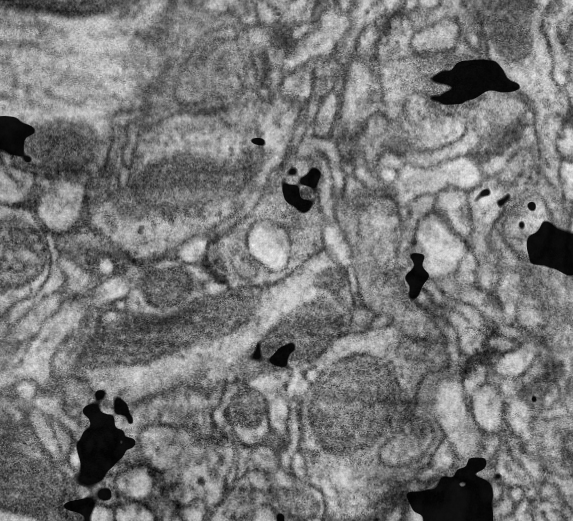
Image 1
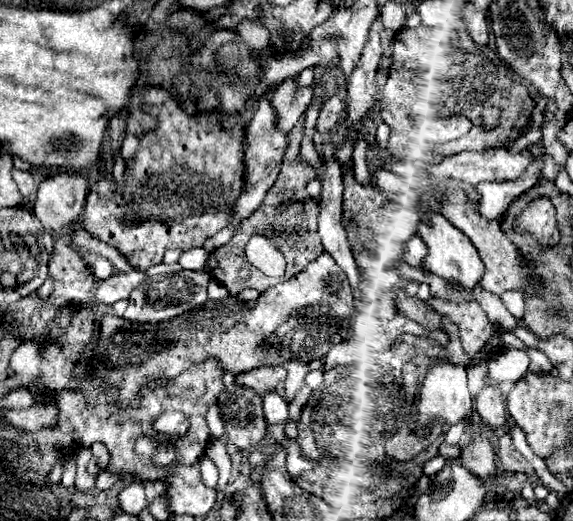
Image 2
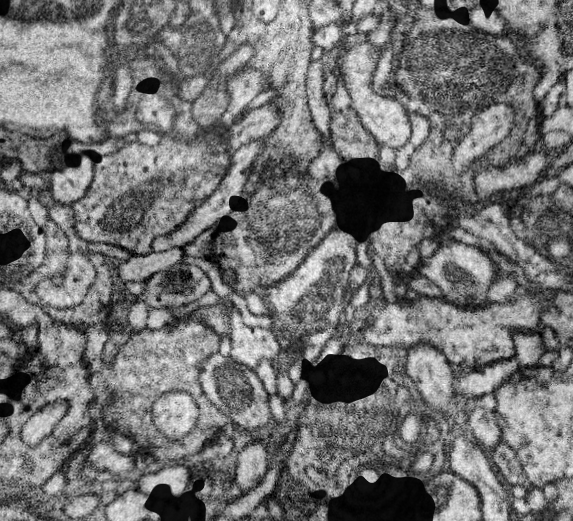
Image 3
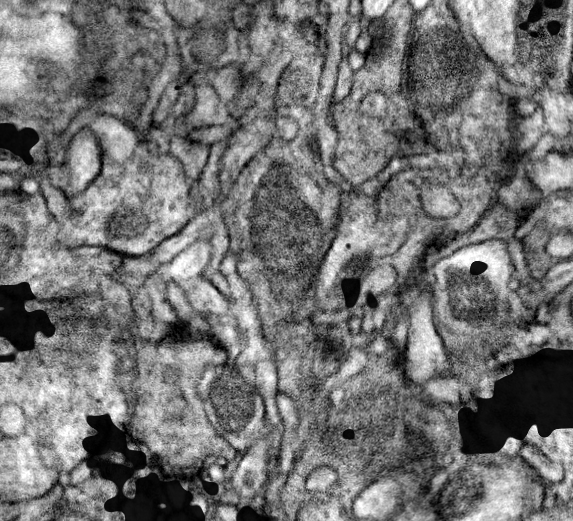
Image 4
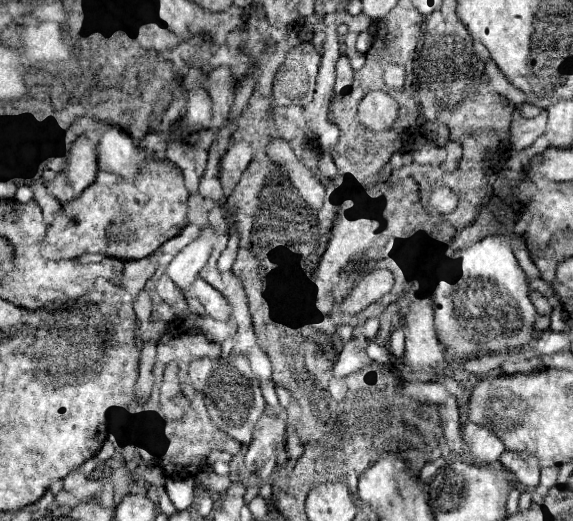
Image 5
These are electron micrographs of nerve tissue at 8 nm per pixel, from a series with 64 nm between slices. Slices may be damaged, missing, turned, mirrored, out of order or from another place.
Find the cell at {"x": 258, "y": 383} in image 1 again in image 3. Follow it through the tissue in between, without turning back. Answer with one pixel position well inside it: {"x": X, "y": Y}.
{"x": 249, "y": 344}

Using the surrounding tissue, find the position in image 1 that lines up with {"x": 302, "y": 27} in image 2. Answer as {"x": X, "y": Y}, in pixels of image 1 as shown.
{"x": 301, "y": 25}

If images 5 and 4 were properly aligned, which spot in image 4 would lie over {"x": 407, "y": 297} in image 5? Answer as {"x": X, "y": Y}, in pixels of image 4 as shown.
{"x": 409, "y": 290}

